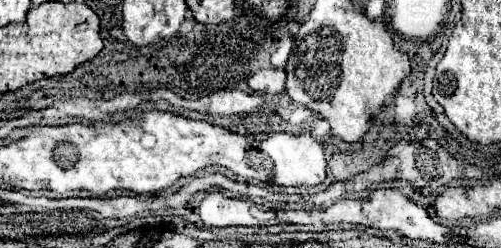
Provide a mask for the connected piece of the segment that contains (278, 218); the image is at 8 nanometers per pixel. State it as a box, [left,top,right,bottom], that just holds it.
[199,191,293,227]

